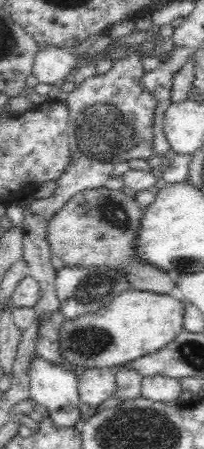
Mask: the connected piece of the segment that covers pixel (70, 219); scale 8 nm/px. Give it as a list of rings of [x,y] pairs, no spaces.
[[[104,185],[94,189],[80,190],[79,193],[73,194],[72,198],[56,212],[56,215],[51,218],[47,225],[46,237],[50,244],[52,256],[58,256],[65,265],[73,267],[113,269],[118,274],[127,276],[131,289],[137,288],[139,291],[170,295],[176,287],[176,281],[169,278],[168,273],[164,270],[139,260],[136,257],[136,252],[134,252],[134,244],[137,240],[136,232],[140,227],[142,211],[136,200],[123,191],[112,190]]]

